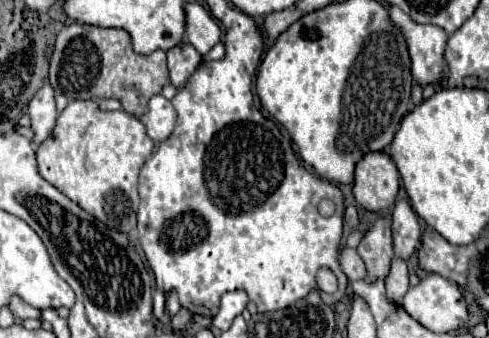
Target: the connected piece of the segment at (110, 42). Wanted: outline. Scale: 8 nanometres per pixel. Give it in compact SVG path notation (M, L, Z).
M71 23L63 27L63 31L57 35L55 51L51 55L51 67L49 67L49 79L55 93L65 95L69 101L81 99L117 99L123 105L123 111L127 111L133 117L143 117L147 111L147 101L161 93L161 89L169 83L169 71L163 51L153 51L151 55L137 55L131 47L131 37L123 29L103 29L83 23Z

